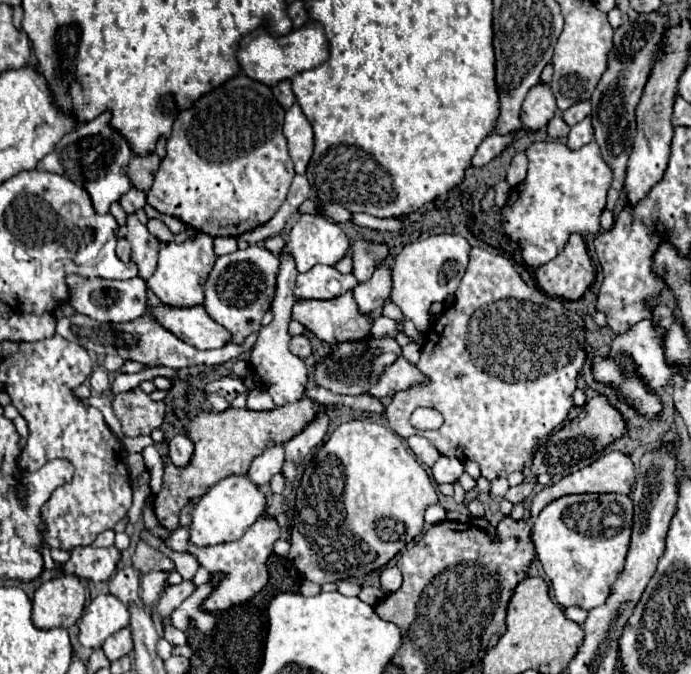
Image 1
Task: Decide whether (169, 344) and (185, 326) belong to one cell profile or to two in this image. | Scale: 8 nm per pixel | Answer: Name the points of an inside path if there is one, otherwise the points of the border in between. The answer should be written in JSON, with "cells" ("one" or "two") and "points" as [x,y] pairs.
{"cells":"two","points":[[152,317],[158,321],[158,324],[162,325],[162,328],[177,336],[182,342],[198,348],[198,350],[218,349],[229,343]]}

